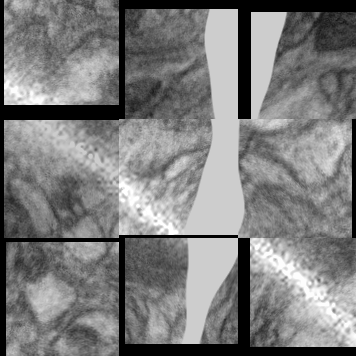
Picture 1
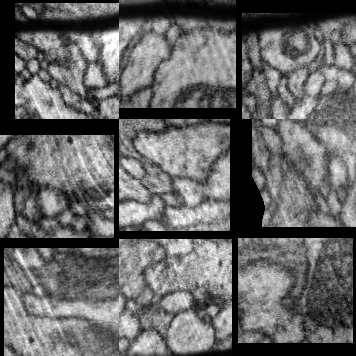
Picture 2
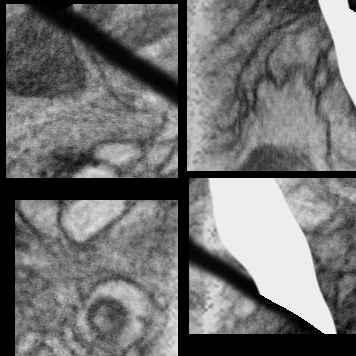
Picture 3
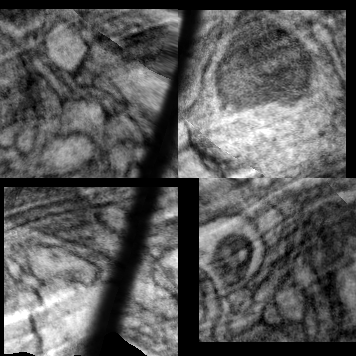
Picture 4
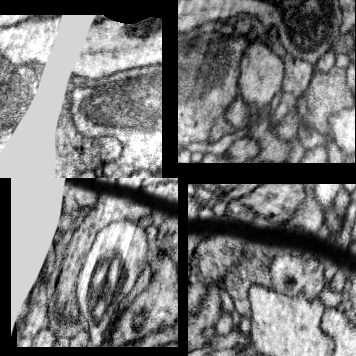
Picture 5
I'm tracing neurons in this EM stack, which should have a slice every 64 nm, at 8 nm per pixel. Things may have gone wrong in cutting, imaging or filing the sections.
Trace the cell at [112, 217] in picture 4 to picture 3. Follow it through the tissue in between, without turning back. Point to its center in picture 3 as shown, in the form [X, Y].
[235, 12]

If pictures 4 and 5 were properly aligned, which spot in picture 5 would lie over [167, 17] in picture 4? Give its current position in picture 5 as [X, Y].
[191, 10]

